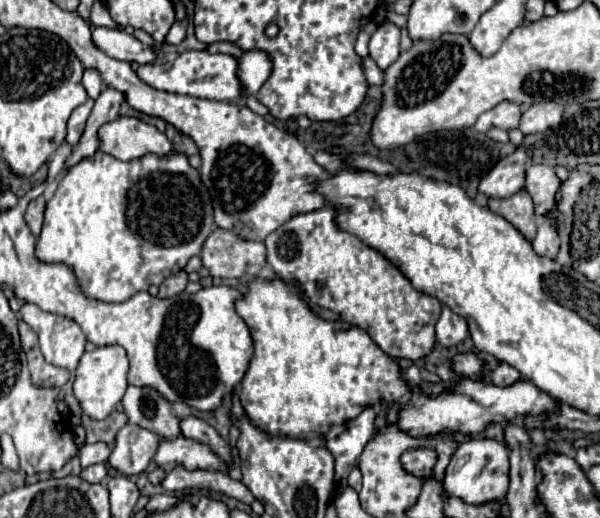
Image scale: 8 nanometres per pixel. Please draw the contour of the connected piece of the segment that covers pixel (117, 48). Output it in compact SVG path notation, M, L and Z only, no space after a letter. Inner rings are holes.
M94 28L92 42L110 58L114 60L126 60L126 62L138 62L138 64L152 64L156 60L156 54L150 50L150 46L136 40L132 34L126 34L118 28Z

